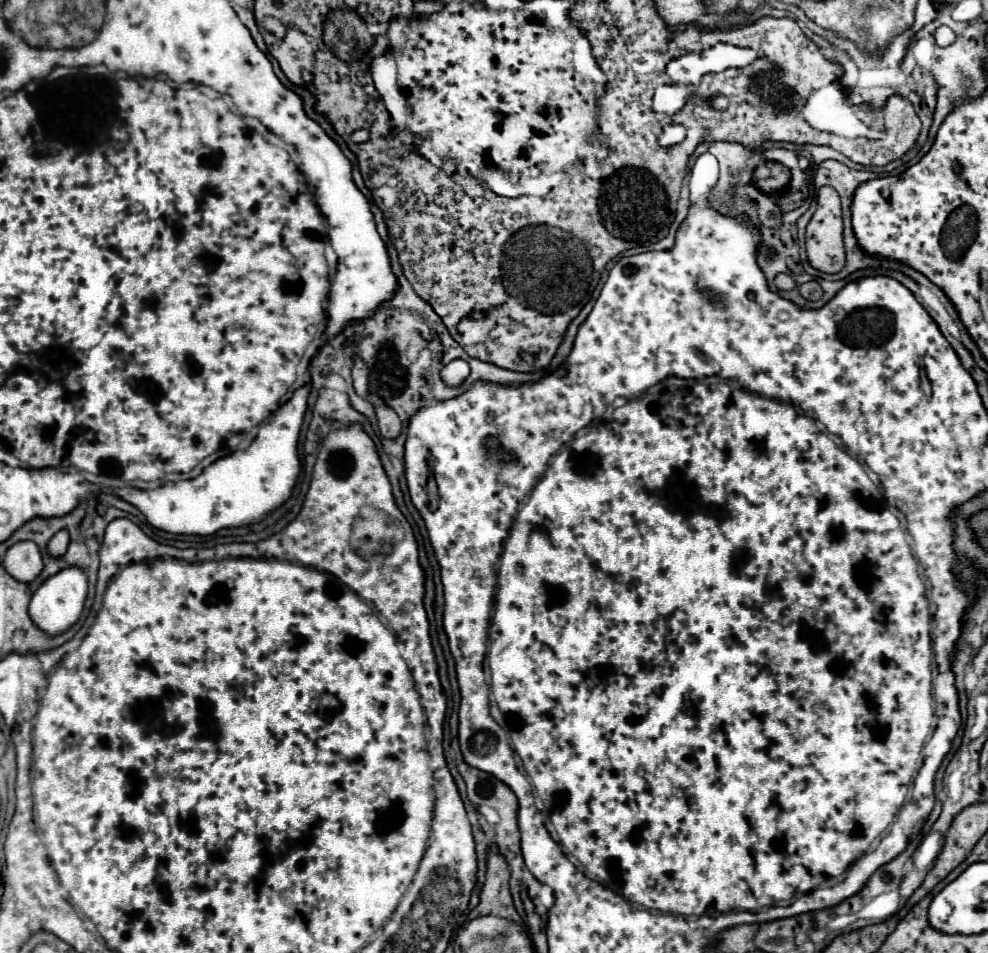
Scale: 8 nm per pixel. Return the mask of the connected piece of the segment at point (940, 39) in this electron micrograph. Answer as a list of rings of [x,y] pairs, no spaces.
[[[940,26],[934,36],[936,36],[936,44],[938,46],[950,46],[956,40],[956,34],[948,26]]]

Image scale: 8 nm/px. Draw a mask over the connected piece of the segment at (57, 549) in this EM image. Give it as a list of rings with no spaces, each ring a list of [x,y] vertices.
[[[60,530],[60,532],[56,532],[56,534],[50,538],[50,542],[48,542],[48,552],[58,558],[58,556],[62,556],[62,554],[66,552],[68,544],[70,544],[68,530]]]

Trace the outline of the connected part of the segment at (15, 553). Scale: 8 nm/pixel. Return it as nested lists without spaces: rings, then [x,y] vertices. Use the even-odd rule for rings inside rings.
[[[18,542],[8,548],[2,564],[18,582],[32,582],[42,572],[42,554],[34,542]]]

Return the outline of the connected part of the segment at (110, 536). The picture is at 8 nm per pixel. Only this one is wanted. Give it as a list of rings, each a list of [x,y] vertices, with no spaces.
[[[116,518],[106,526],[104,542],[100,548],[100,570],[96,590],[104,590],[106,582],[114,578],[118,566],[128,566],[130,562],[142,562],[146,558],[174,558],[174,546],[164,546],[146,536],[132,520]]]

